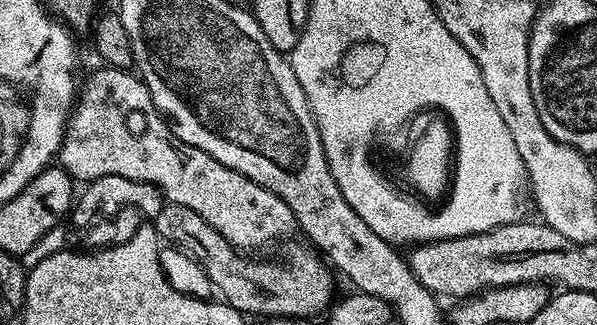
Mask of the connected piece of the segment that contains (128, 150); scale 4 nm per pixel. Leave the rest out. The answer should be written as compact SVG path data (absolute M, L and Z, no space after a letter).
M110 65L100 68L100 71L92 73L84 91L82 88L75 109L67 121L63 143L59 146L58 166L72 179L90 181L101 177L129 177L129 181L145 181L158 189L167 203L185 205L185 209L193 209L193 213L205 217L205 221L209 221L209 225L217 229L217 233L221 233L225 241L244 253L262 252L259 251L262 247L279 243L291 234L296 234L297 224L293 209L289 209L289 205L285 205L279 195L249 181L249 177L221 165L221 161L209 157L209 153L193 149L193 145L185 145L185 141L175 135L170 122L153 105L153 97L138 74Z

